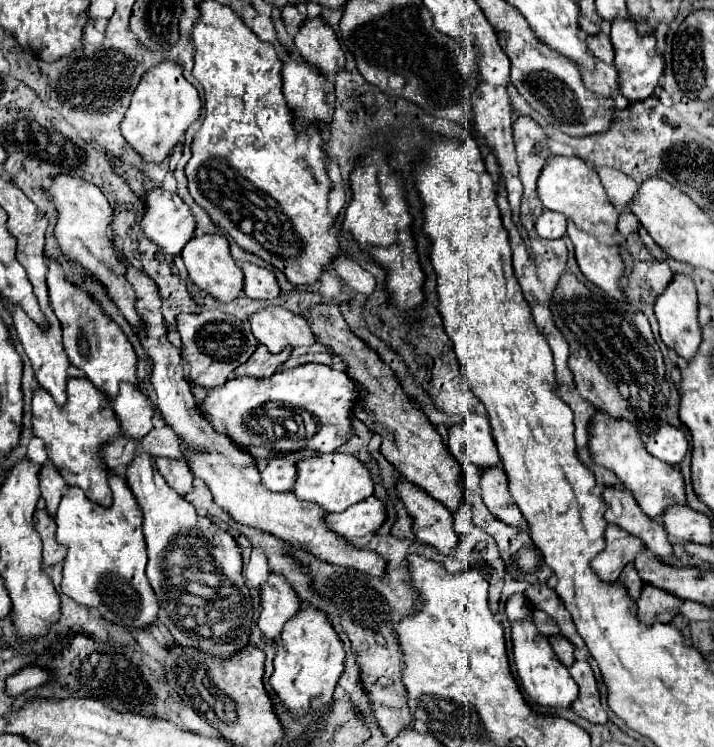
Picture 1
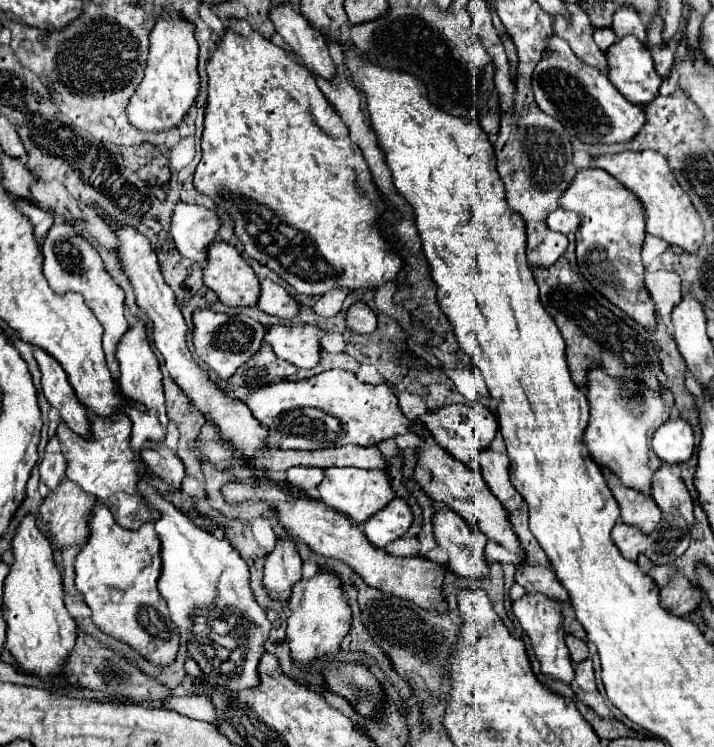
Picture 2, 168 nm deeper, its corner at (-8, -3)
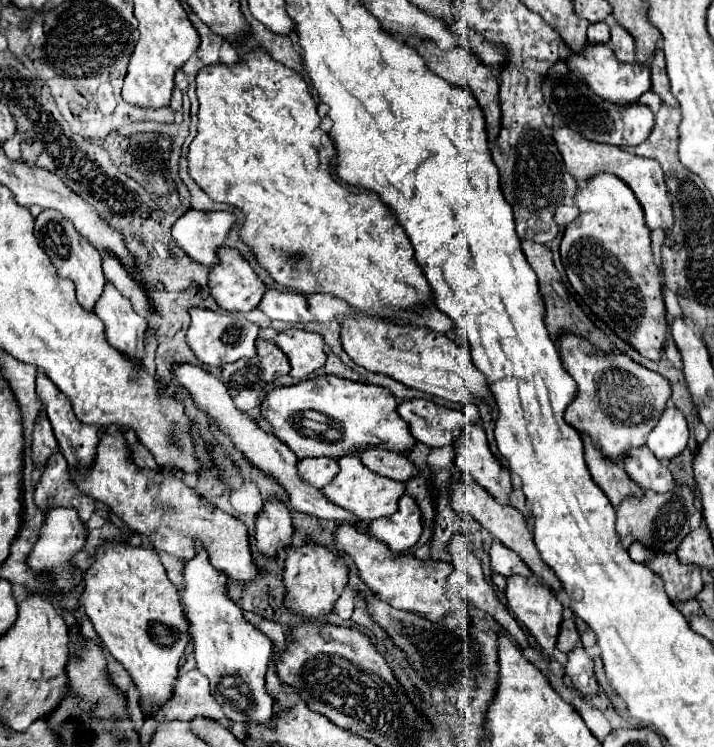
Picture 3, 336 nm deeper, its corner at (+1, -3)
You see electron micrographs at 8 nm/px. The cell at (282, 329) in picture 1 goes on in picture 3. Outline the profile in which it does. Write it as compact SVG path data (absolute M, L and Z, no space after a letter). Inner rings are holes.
M288 329L274 337L274 343L286 353L290 359L290 375L294 379L306 379L316 369L324 367L326 351L324 339L320 333L302 331L302 329Z

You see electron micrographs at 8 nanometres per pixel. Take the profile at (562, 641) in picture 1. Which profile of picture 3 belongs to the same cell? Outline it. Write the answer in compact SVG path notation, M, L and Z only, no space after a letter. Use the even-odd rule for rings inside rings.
M568 617L568 619L564 619L562 625L560 625L556 649L558 649L558 651L564 651L564 653L570 653L570 651L576 649L578 645L580 645L580 635L578 635L574 617Z

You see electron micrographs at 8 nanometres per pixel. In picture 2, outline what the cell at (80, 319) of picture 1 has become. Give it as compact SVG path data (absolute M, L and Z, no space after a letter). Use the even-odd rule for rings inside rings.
M53 225L45 237L43 243L43 255L45 255L45 265L43 265L43 273L49 281L49 287L59 293L65 295L69 291L81 293L87 307L93 311L93 315L97 317L97 321L103 325L105 335L103 335L103 349L105 349L105 359L107 359L107 367L111 371L113 381L119 381L119 363L117 363L117 345L121 341L121 337L127 333L129 323L123 315L125 309L125 293L123 289L107 275L103 261L99 257L99 253L83 239L75 233L75 229L71 225Z

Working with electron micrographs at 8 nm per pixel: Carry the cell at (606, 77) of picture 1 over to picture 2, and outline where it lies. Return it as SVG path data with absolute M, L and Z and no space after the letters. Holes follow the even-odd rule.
M567 3L567 7L569 7L571 21L565 21L563 17L555 19L553 31L569 43L569 47L577 55L577 59L607 73L607 59L605 59L605 53L593 41L595 29L591 27L589 17L585 15L585 11L581 11L579 5Z

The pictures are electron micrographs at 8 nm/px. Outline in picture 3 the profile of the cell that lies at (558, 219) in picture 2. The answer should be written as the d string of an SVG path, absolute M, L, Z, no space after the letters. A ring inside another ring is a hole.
M560 205L558 209L556 209L556 223L558 225L568 225L570 221L574 221L576 217L580 215L580 209L576 207L576 205Z

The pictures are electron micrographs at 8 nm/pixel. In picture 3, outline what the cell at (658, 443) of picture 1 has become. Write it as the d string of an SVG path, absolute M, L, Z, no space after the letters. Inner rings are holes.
M668 405L658 421L658 425L650 431L646 447L662 461L668 463L676 455L684 451L688 443L688 423L682 411L674 405Z

